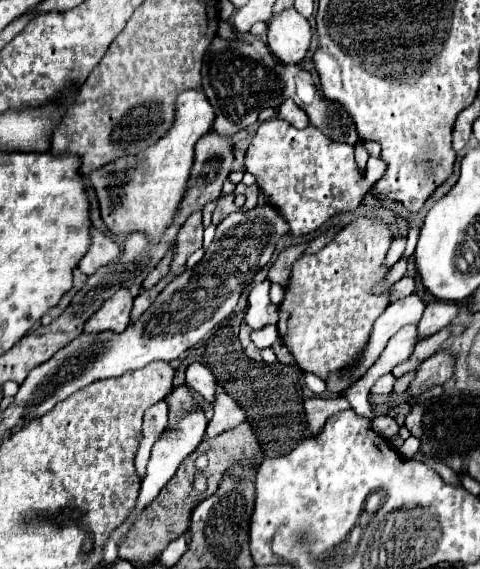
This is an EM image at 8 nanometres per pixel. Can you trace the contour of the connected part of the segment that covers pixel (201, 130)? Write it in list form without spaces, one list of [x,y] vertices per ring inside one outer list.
[[[185,90],[177,96],[175,120],[165,136],[161,136],[143,152],[127,158],[117,158],[87,176],[97,192],[101,218],[111,234],[127,238],[139,232],[153,244],[163,240],[187,192],[187,182],[195,162],[195,144],[203,134],[207,134],[207,130],[213,128],[213,122],[215,110],[203,90]]]

